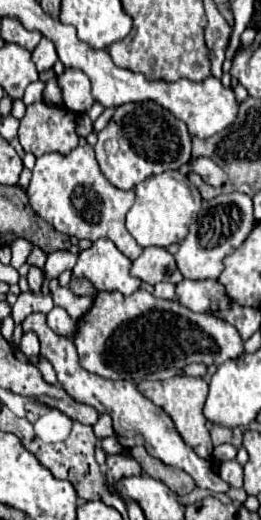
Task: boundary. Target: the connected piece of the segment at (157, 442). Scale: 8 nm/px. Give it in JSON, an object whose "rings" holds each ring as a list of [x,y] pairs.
{"rings":[[[29,314],[23,320],[23,330],[37,332],[39,342],[41,342],[41,356],[45,356],[55,366],[55,372],[57,372],[57,378],[59,378],[61,386],[67,388],[67,392],[71,392],[71,396],[75,396],[75,400],[79,400],[81,404],[89,404],[89,406],[97,408],[101,414],[107,412],[113,418],[113,428],[115,428],[117,440],[125,448],[143,446],[143,440],[145,440],[145,448],[151,456],[159,458],[161,462],[165,462],[169,466],[185,470],[187,474],[193,476],[193,480],[199,488],[207,488],[207,490],[213,490],[213,492],[227,492],[231,488],[227,482],[223,482],[219,478],[215,462],[199,458],[191,450],[191,446],[187,446],[185,440],[179,436],[171,416],[163,408],[159,408],[151,400],[147,400],[135,388],[135,384],[131,384],[127,380],[105,380],[101,376],[95,376],[91,372],[87,372],[85,368],[81,368],[77,352],[75,352],[75,344],[71,344],[71,338],[55,334],[45,322],[45,314]]]}

